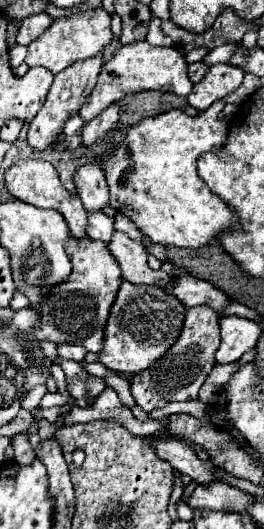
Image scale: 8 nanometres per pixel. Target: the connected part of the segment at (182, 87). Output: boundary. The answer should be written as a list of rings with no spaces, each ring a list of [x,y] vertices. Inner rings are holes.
[[[146,40],[132,42],[128,46],[122,46],[114,54],[114,58],[102,66],[96,88],[92,90],[92,94],[86,98],[86,102],[80,108],[80,118],[84,122],[94,120],[108,104],[112,104],[114,100],[120,100],[124,94],[130,94],[130,92],[162,90],[162,92],[174,92],[186,98],[192,92],[192,88],[194,84],[188,80],[188,62],[184,60],[184,54],[178,48],[152,46]]]

